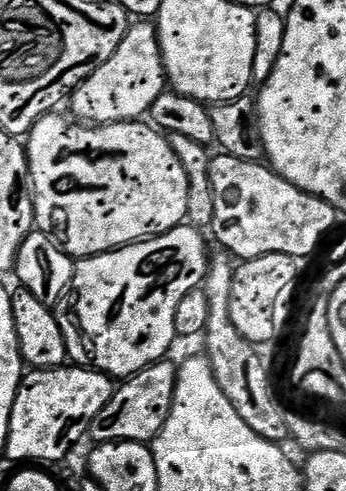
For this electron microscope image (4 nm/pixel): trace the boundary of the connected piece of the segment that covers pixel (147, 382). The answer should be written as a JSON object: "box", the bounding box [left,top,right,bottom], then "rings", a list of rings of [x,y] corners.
{"box":[87,358,178,444],"rings":[[[166,358],[158,360],[156,364],[147,366],[142,372],[136,372],[135,375],[128,377],[124,381],[125,384],[114,391],[111,402],[107,402],[107,406],[103,406],[103,410],[99,410],[99,414],[95,414],[95,418],[89,424],[87,429],[88,439],[97,444],[114,444],[120,440],[127,442],[135,442],[136,444],[149,444],[163,430],[163,426],[167,422],[167,418],[171,414],[171,406],[173,405],[173,395],[175,394],[175,386],[177,385],[178,365],[172,364],[172,359]]]}

